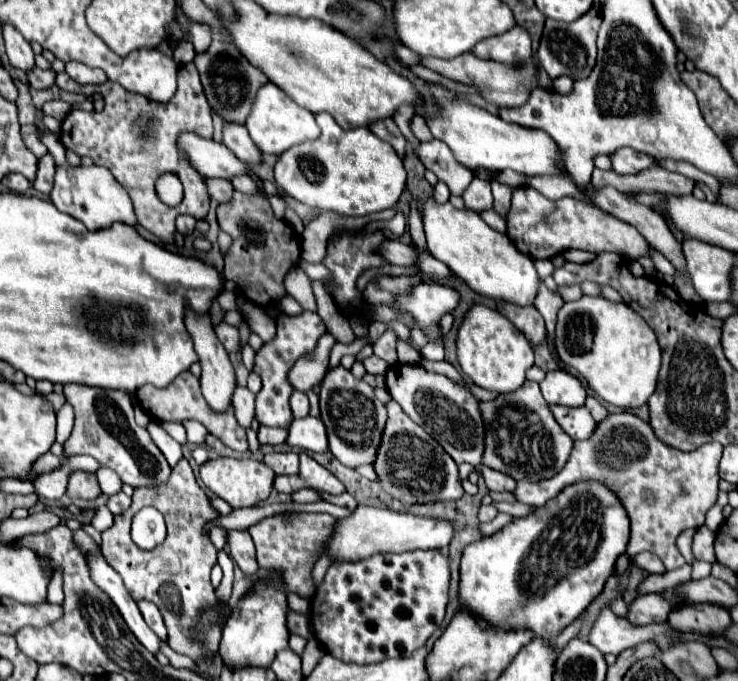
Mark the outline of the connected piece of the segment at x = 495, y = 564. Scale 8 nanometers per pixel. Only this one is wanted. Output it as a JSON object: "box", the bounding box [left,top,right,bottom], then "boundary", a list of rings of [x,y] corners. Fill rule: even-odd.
{"box":[459,483,629,641],"boundary":[[[573,483],[529,517],[465,547],[459,563],[459,609],[469,611],[481,627],[527,629],[549,641],[601,593],[627,541],[629,517],[619,499],[601,483]]]}

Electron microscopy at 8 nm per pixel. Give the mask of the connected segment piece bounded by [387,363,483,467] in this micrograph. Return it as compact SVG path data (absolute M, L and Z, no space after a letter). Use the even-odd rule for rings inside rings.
M397 363L387 371L387 391L417 425L441 443L457 465L473 463L479 467L483 457L483 421L477 407L479 401L465 387L455 385L445 375L429 373L421 365Z

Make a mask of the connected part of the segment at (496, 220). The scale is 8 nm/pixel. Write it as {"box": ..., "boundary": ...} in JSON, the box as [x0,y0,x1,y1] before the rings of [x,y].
{"box":[479,209,506,233],"boundary":[[[493,209],[480,212],[479,215],[491,228],[500,233],[506,233],[506,221],[504,224],[504,218],[495,213]]]}

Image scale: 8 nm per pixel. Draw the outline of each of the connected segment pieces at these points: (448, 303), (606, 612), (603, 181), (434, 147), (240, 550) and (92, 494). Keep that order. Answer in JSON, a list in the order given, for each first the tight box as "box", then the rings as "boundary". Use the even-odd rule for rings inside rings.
[{"box":[391,281,459,339],"boundary":[[[421,281],[409,297],[399,297],[391,307],[413,313],[413,317],[417,319],[417,327],[431,329],[433,339],[437,339],[439,335],[437,335],[435,321],[443,313],[455,309],[457,303],[459,303],[459,293],[455,289],[445,287],[445,285],[437,285],[437,283]]]},{"box":[587,609,673,655],"boundary":[[[601,609],[601,613],[595,619],[587,639],[603,655],[605,653],[619,655],[621,651],[625,651],[629,647],[635,647],[635,645],[639,645],[643,641],[655,641],[659,649],[665,649],[665,647],[669,647],[673,643],[669,623],[633,627],[627,619],[613,615],[611,609]]]},{"box":[591,167,693,195],"boundary":[[[651,167],[637,175],[619,175],[613,170],[595,169],[591,185],[593,187],[611,185],[622,193],[663,192],[675,193],[675,195],[691,195],[693,193],[693,179],[689,179],[681,173],[667,171],[663,167]]]},{"box":[417,139,473,195],"boundary":[[[433,139],[429,143],[421,143],[421,147],[417,149],[419,159],[423,161],[423,165],[433,171],[439,181],[443,181],[451,195],[463,195],[463,191],[469,187],[471,179],[473,179],[473,171],[467,169],[465,165],[457,163],[457,159],[451,155],[449,147],[445,147],[445,143]]]},{"box":[227,531,263,587],"boundary":[[[229,531],[227,533],[227,545],[229,545],[229,555],[235,559],[239,569],[247,577],[253,577],[251,579],[253,587],[257,583],[261,583],[263,579],[257,577],[259,565],[257,565],[257,559],[255,559],[255,545],[253,545],[249,531]]]},{"box":[67,471,101,499],"boundary":[[[75,471],[69,477],[69,485],[67,485],[67,497],[75,499],[95,499],[101,495],[99,483],[95,473],[87,473],[87,471]]]}]

